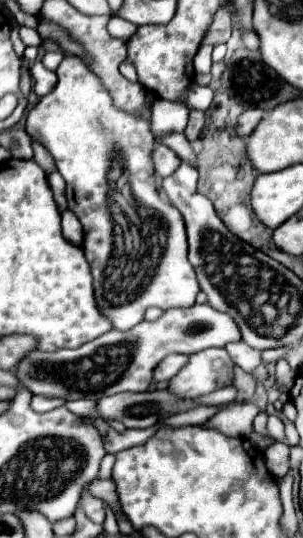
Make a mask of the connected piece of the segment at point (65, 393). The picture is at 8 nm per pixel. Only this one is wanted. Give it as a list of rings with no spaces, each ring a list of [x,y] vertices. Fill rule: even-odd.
[[[209,304],[165,310],[161,318],[133,326],[131,330],[111,330],[75,350],[41,352],[33,350],[17,366],[17,378],[33,392],[55,398],[103,398],[121,392],[145,392],[155,366],[167,354],[193,354],[213,346],[227,346],[241,340],[241,332],[229,314],[213,310]]]

